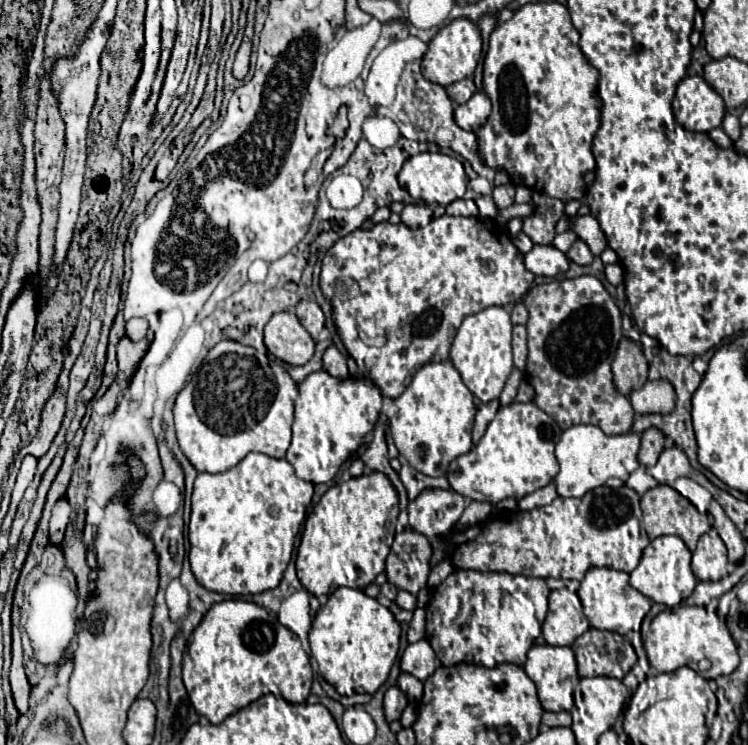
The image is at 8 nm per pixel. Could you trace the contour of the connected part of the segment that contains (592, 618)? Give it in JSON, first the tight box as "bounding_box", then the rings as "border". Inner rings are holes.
{"bounding_box":[577,567,651,660],"border":[[[593,567],[583,577],[577,595],[581,599],[583,613],[589,619],[591,627],[621,633],[631,642],[638,660],[647,660],[640,629],[645,615],[651,609],[651,599],[629,585],[629,573],[615,571],[609,567]]]}

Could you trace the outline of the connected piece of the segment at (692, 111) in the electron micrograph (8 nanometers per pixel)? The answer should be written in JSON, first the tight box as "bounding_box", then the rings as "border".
{"bounding_box":[673,75,725,133],"border":[[[687,75],[679,81],[673,99],[673,113],[679,125],[689,131],[707,133],[721,125],[725,117],[723,99],[699,75]]]}

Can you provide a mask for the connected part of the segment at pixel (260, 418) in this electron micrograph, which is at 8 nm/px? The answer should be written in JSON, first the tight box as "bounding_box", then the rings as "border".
{"bounding_box":[173,339,297,473],"border":[[[223,339],[209,349],[199,371],[175,399],[173,415],[181,451],[199,473],[227,471],[253,451],[285,457],[291,445],[295,397],[297,383],[279,363],[277,373],[271,367],[263,369],[253,347]]]}

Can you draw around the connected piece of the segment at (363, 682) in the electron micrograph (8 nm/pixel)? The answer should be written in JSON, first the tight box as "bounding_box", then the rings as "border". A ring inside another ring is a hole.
{"bounding_box":[309,587,401,696],"border":[[[341,587],[313,619],[309,647],[319,665],[319,675],[323,675],[340,695],[351,696],[354,692],[373,695],[387,681],[397,659],[399,635],[401,627],[387,607],[367,597],[361,589]]]}

